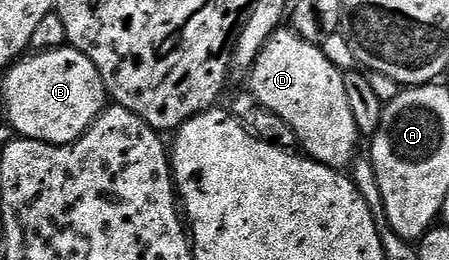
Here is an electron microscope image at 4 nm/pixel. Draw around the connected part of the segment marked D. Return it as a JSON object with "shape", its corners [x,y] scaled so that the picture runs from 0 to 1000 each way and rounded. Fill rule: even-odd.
{"shape":[[[646,104],[621,108],[590,165],[557,277],[557,354],[584,412],[646,473],[646,504],[655,504],[666,569],[684,600],[766,658],[795,600],[793,538],[804,538],[806,515],[793,496],[771,385],[766,281],[722,196],[715,177],[673,154]]]}

